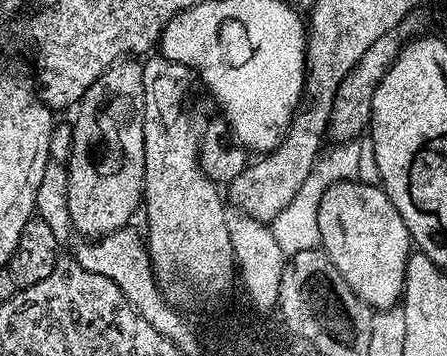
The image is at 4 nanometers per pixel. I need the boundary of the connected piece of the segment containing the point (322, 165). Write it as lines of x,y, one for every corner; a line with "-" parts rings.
345,141
332,143
321,152
316,159
316,166
306,175
306,183
298,187
298,195
282,207
282,211
270,222
270,228
278,247
282,247
285,255
291,255
298,251
310,251
320,245
320,232
318,231
318,207
322,203
324,190
335,185
345,175
355,175
358,171
358,157
360,155
361,142

